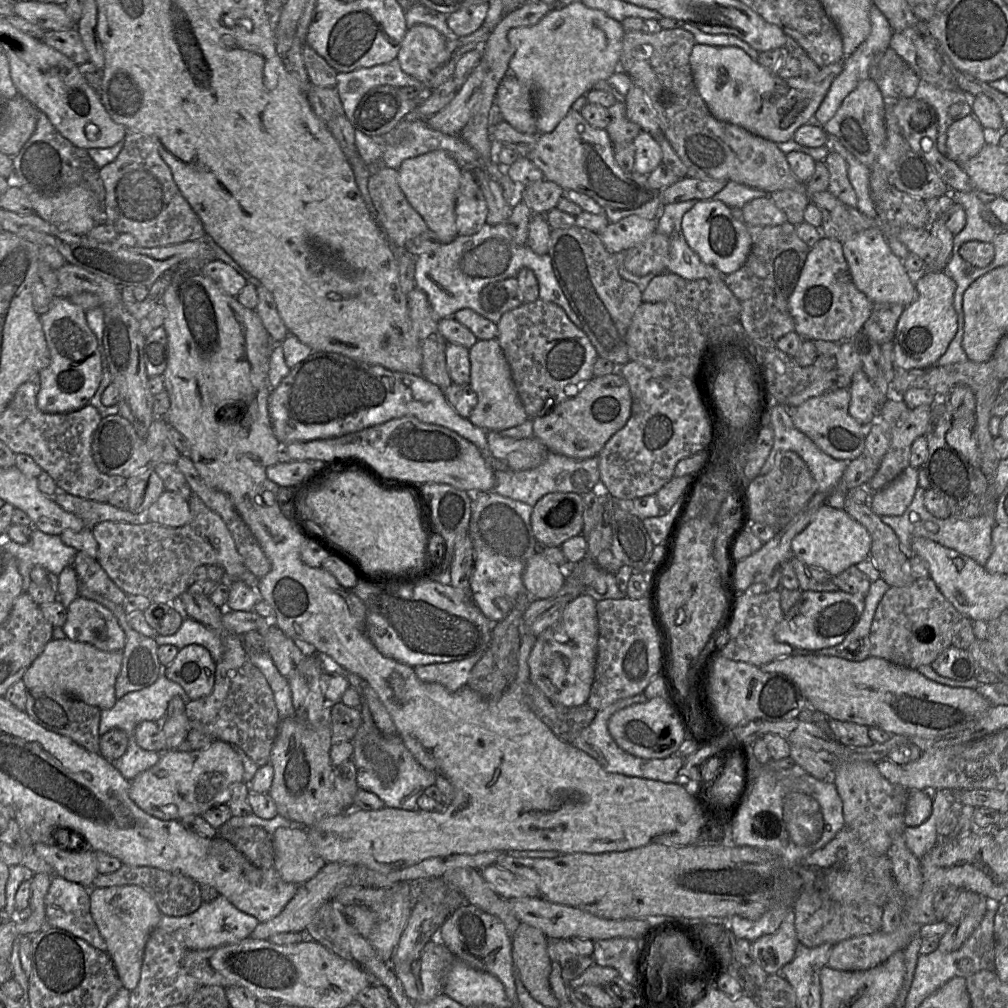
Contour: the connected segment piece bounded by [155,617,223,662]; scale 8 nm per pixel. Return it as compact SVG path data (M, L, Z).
M190 617L184 619L180 628L174 634L156 634L155 640L158 646L171 644L178 649L191 644L199 644L211 653L215 662L220 661L223 655L221 636Z

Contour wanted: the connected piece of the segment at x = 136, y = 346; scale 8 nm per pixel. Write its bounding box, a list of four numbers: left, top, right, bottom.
[55,264,156,438]

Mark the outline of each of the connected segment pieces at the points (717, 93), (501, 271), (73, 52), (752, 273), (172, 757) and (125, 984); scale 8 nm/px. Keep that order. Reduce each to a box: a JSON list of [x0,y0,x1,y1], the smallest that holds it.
[[689,44,844,143],[415,222,581,329],[42,28,89,64],[723,222,810,348],[130,740,243,820],[90,885,161,991]]

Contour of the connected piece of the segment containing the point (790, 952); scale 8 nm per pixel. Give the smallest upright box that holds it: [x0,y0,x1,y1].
[752,910,798,975]

